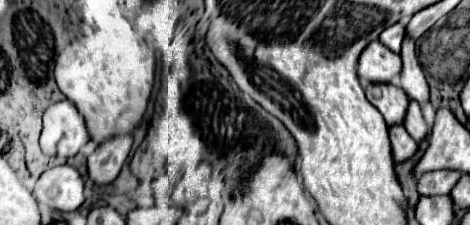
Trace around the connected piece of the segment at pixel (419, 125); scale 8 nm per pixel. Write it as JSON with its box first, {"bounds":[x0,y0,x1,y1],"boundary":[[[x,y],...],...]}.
{"bounds":[404,100,430,142],"boundary":[[[410,100],[408,114],[406,114],[406,120],[404,120],[404,128],[406,128],[408,134],[410,134],[414,140],[418,140],[418,142],[426,140],[426,134],[430,134],[430,126],[426,124],[426,120],[424,120],[424,116],[422,116],[422,112],[420,112],[418,102],[412,102],[412,100]]]}

